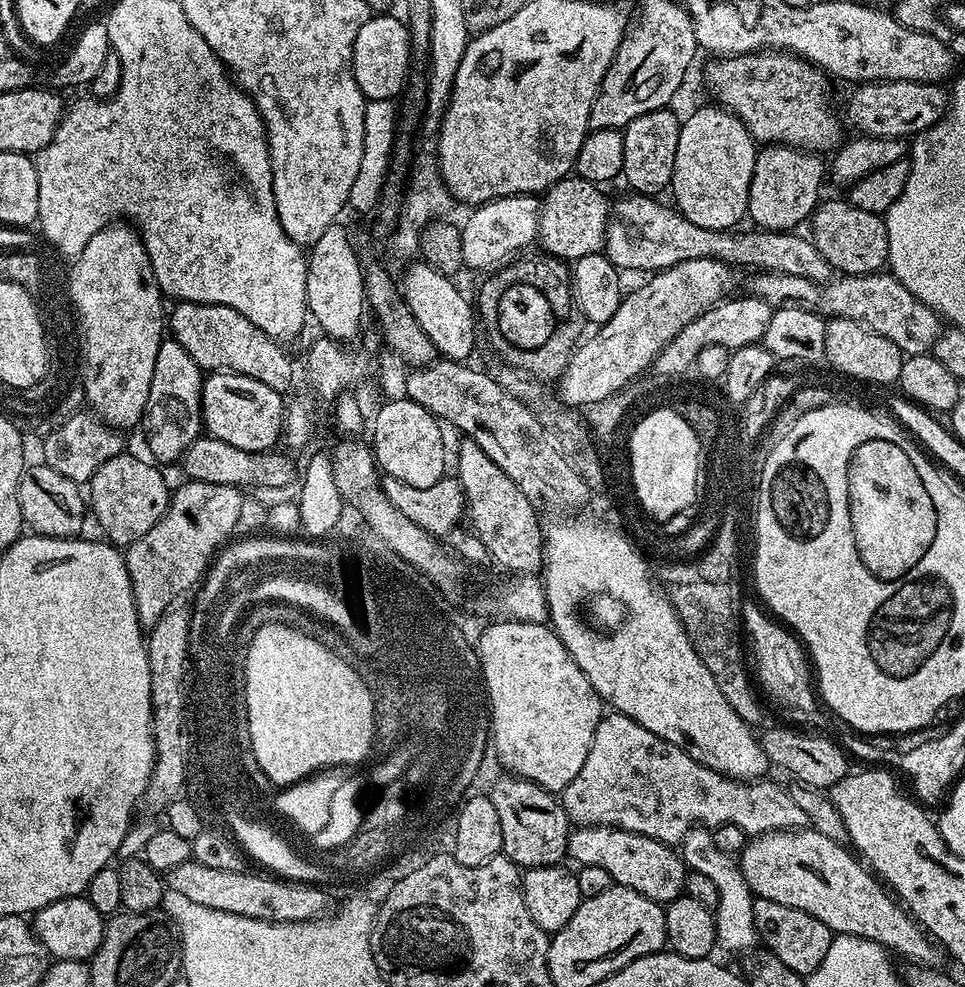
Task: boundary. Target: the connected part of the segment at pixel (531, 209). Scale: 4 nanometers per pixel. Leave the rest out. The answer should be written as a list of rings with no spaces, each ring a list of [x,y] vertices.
[[[535,195],[498,198],[477,204],[469,212],[472,213],[469,214],[468,221],[462,224],[462,258],[464,268],[468,270],[491,269],[507,261],[513,254],[524,250],[519,248],[526,247],[531,240],[533,243],[540,231],[540,200]]]

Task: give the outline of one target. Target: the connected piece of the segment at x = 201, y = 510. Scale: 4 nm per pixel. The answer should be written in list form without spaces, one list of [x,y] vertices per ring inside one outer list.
[[[189,479],[180,489],[171,493],[166,514],[142,538],[127,545],[123,553],[126,570],[130,574],[132,593],[136,603],[136,613],[141,625],[153,626],[176,599],[185,595],[187,588],[195,589],[205,577],[218,550],[224,548],[237,535],[240,515],[244,512],[245,493],[234,485],[215,485],[214,482],[202,482]]]

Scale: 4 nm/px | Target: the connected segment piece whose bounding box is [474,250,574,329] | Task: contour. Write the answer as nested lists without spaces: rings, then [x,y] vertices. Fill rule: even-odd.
[[[536,250],[533,256],[523,256],[521,255],[519,258],[516,258],[521,258],[521,260],[513,259],[503,266],[497,267],[495,271],[488,274],[493,274],[493,276],[488,276],[481,282],[480,293],[477,294],[476,300],[474,296],[474,312],[478,317],[478,324],[481,329],[495,329],[497,327],[498,302],[502,298],[502,294],[506,294],[506,290],[510,290],[510,286],[514,286],[515,284],[525,284],[526,286],[534,286],[538,290],[542,290],[542,294],[546,294],[546,302],[550,302],[550,310],[557,321],[564,322],[564,319],[571,312],[574,312],[572,273],[569,265],[565,261],[559,260],[557,256],[549,256],[543,250]]]

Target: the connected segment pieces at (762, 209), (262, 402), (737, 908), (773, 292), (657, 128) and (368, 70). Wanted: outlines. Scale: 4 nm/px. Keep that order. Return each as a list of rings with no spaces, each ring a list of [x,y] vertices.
[[[769,144],[756,154],[754,174],[750,178],[747,219],[766,232],[790,232],[809,219],[821,199],[820,179],[825,179],[826,164],[815,152],[791,148],[788,144]]]
[[[214,372],[203,377],[201,386],[201,418],[203,431],[209,437],[222,439],[248,452],[267,452],[281,443],[284,435],[286,400],[270,390],[266,382],[246,378],[233,372]]]
[[[694,826],[678,845],[680,859],[691,871],[706,874],[716,891],[716,942],[728,952],[748,952],[757,947],[758,937],[754,926],[753,894],[746,882],[736,856],[726,854],[714,846],[711,831],[703,826]]]
[[[881,270],[865,276],[837,275],[826,284],[815,284],[806,278],[794,278],[794,274],[761,271],[756,280],[754,294],[773,306],[801,308],[818,313],[825,318],[846,318],[850,322],[858,322],[874,334],[882,334],[894,342],[900,351],[908,356],[923,356],[931,353],[933,342],[940,337],[942,331],[941,317],[921,304],[898,282],[898,278]]]
[[[659,108],[650,114],[642,114],[642,118],[634,118],[622,129],[624,145],[622,146],[622,162],[624,171],[622,180],[632,187],[633,193],[655,197],[669,187],[674,174],[674,158],[678,154],[678,134],[681,117],[675,116],[668,108]]]
[[[372,14],[368,21],[358,30],[358,38],[354,38],[354,54],[352,69],[354,82],[358,82],[358,90],[362,90],[365,101],[397,99],[396,95],[404,88],[408,80],[408,63],[414,59],[411,34],[408,25],[398,15]]]

